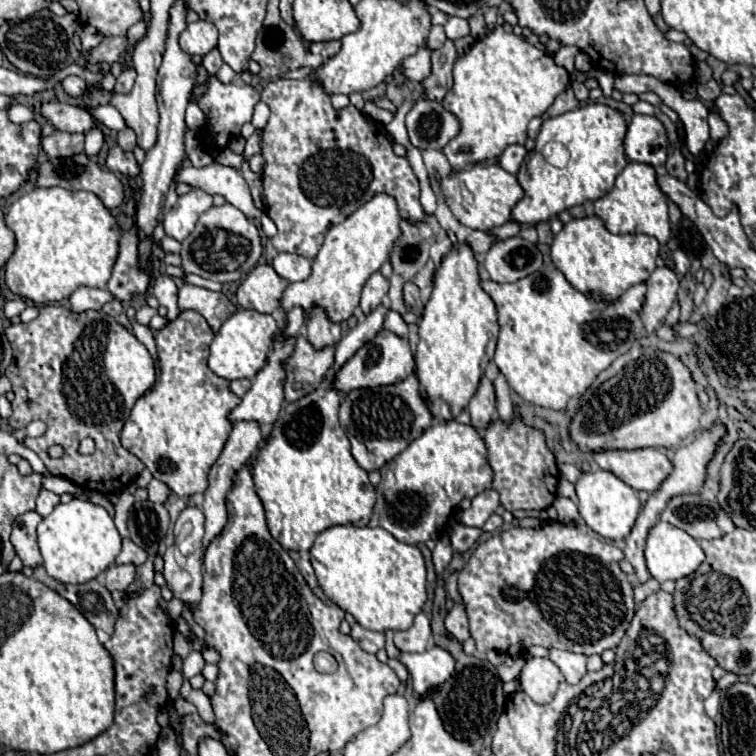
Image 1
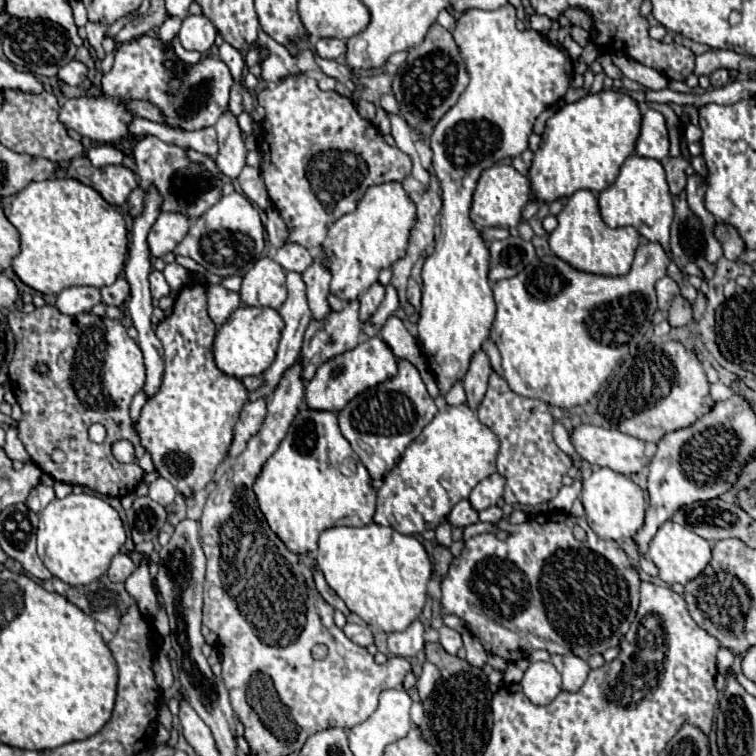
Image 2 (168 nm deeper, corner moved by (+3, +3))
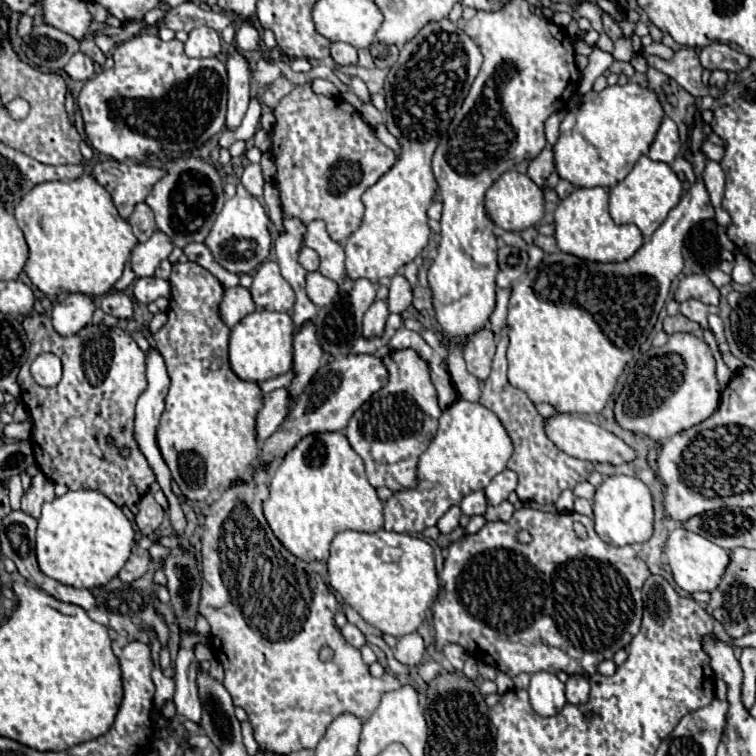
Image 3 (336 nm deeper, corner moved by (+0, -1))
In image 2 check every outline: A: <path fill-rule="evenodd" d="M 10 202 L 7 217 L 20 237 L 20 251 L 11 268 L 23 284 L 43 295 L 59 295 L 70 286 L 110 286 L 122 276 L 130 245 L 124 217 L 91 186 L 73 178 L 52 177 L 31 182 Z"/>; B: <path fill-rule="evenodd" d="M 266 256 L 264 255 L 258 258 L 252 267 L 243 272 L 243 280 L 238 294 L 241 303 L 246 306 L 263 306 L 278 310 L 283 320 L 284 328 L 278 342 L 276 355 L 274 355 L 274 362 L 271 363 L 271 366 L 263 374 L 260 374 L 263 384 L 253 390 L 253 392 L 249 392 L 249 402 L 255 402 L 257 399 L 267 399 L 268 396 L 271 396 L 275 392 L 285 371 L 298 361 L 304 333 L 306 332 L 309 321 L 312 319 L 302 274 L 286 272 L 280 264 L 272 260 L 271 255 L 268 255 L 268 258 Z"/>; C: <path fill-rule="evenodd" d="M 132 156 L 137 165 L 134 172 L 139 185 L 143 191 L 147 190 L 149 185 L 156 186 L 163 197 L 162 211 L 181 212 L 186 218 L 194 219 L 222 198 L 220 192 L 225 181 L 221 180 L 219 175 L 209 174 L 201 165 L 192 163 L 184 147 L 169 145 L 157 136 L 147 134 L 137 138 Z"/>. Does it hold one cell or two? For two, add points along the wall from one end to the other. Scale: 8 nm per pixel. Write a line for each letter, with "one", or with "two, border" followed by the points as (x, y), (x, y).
A: one
B: two, border (286, 272), (285, 285), (287, 294), (278, 309)
C: one

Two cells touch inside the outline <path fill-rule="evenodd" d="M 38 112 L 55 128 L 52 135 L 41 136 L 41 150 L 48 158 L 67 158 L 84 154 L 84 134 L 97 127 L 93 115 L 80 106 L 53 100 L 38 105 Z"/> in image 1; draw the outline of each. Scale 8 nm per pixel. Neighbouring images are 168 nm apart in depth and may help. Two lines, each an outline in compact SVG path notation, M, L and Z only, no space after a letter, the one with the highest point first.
M57 100L38 106L38 112L45 117L46 121L53 124L55 130L85 134L93 127L97 127L96 118L80 106Z
M55 130L52 135L41 136L41 150L48 158L67 158L84 154L84 134Z

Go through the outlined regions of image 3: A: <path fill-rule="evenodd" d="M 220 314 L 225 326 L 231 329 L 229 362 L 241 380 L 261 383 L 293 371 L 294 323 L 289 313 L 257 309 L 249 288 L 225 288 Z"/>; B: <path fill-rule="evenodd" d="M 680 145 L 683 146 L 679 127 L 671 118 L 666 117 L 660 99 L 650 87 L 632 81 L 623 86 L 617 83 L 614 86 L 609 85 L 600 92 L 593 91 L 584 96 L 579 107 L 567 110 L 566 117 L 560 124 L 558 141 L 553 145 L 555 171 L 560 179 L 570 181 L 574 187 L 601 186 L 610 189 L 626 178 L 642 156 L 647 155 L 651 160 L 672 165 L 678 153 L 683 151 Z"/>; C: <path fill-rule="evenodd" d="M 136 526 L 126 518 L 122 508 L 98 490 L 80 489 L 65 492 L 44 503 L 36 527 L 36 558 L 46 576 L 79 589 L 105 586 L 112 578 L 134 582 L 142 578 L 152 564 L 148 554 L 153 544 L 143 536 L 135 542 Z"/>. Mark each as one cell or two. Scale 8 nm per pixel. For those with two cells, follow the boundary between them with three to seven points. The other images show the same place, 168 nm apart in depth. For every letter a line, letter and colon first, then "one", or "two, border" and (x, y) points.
A: two, border (256, 308), (243, 317), (230, 328)
B: two, border (665, 116), (655, 133), (655, 138), (649, 146), (647, 155)
C: two, border (135, 542), (127, 559), (117, 576)

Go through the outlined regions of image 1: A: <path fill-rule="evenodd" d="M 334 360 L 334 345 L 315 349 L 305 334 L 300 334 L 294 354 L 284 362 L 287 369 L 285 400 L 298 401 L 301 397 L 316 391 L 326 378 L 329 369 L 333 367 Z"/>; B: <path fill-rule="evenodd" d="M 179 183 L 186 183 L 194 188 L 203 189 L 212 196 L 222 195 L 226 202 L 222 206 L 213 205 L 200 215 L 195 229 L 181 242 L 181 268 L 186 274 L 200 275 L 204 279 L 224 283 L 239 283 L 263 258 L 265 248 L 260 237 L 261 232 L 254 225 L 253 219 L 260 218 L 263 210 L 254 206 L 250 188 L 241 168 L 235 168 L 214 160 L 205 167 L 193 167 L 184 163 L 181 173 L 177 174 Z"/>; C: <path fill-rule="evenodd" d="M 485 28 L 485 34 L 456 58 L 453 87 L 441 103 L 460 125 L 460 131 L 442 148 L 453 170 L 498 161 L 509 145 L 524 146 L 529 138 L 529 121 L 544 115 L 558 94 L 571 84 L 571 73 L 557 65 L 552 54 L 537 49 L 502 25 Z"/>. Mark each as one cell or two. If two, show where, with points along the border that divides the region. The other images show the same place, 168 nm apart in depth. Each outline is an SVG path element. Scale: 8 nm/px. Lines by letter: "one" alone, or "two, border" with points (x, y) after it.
A: one
B: two, border (227, 203), (229, 202), (239, 208), (252, 220)
C: one

